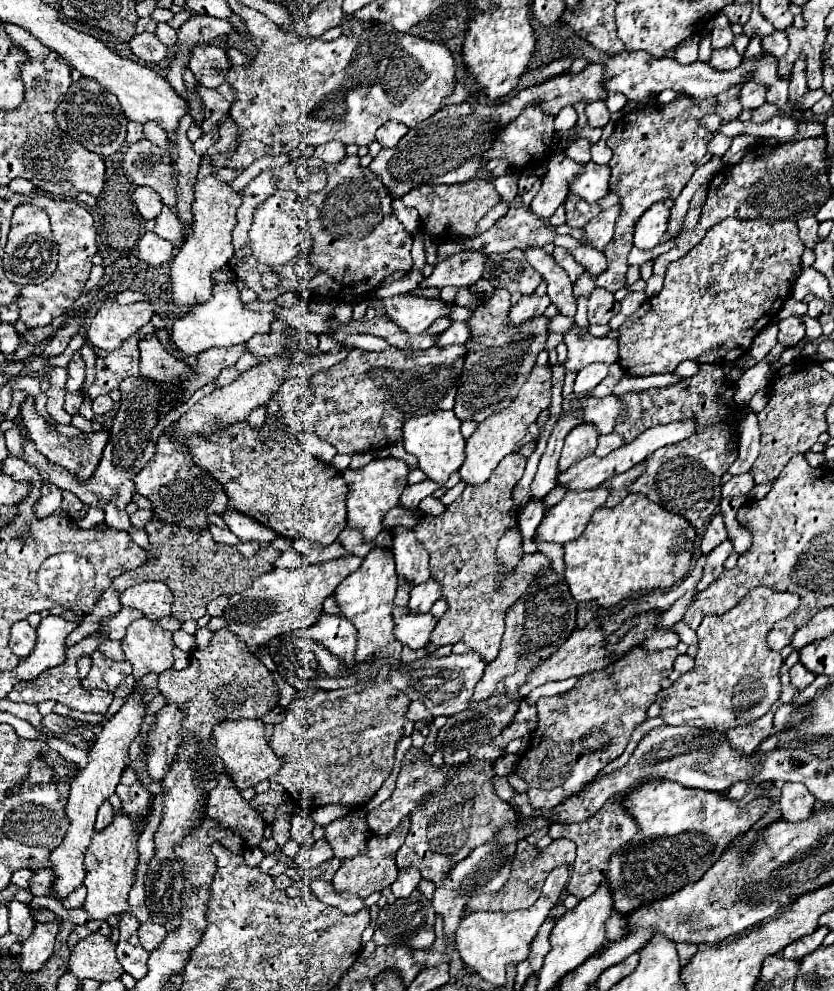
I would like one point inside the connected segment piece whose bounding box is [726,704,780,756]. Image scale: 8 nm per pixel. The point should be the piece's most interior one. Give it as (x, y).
(747, 738)

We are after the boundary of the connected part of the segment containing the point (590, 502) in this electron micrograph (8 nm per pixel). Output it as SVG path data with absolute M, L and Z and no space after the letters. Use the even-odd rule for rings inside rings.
M602 486L586 492L572 492L572 490L566 492L562 502L548 510L548 516L544 516L532 540L558 542L558 544L576 540L578 536L582 536L594 510L604 506L608 494L610 490Z

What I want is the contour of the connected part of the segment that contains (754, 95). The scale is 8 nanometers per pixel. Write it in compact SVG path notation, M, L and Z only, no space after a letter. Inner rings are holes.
M744 84L742 90L738 92L740 104L746 110L756 110L766 102L766 88L760 84Z

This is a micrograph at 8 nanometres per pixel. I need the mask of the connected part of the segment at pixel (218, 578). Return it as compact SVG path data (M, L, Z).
M150 518L146 524L150 538L148 560L142 568L118 576L112 586L122 592L132 584L142 580L158 580L166 584L174 594L172 616L178 620L198 620L206 614L206 606L220 594L234 596L252 586L252 582L274 568L276 558L280 556L274 548L260 548L254 558L244 558L236 546L218 544L212 540L208 528L178 528L176 524L166 524L158 518Z

